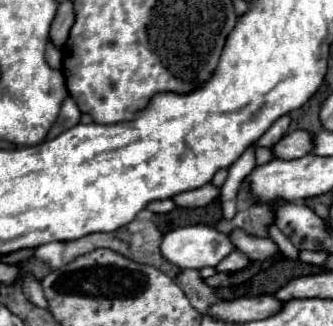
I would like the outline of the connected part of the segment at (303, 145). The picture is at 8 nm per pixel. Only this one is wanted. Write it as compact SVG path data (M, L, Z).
M295 130L291 134L285 134L271 150L273 150L275 158L293 160L293 158L301 158L301 156L309 154L311 148L313 148L311 134L307 130Z

